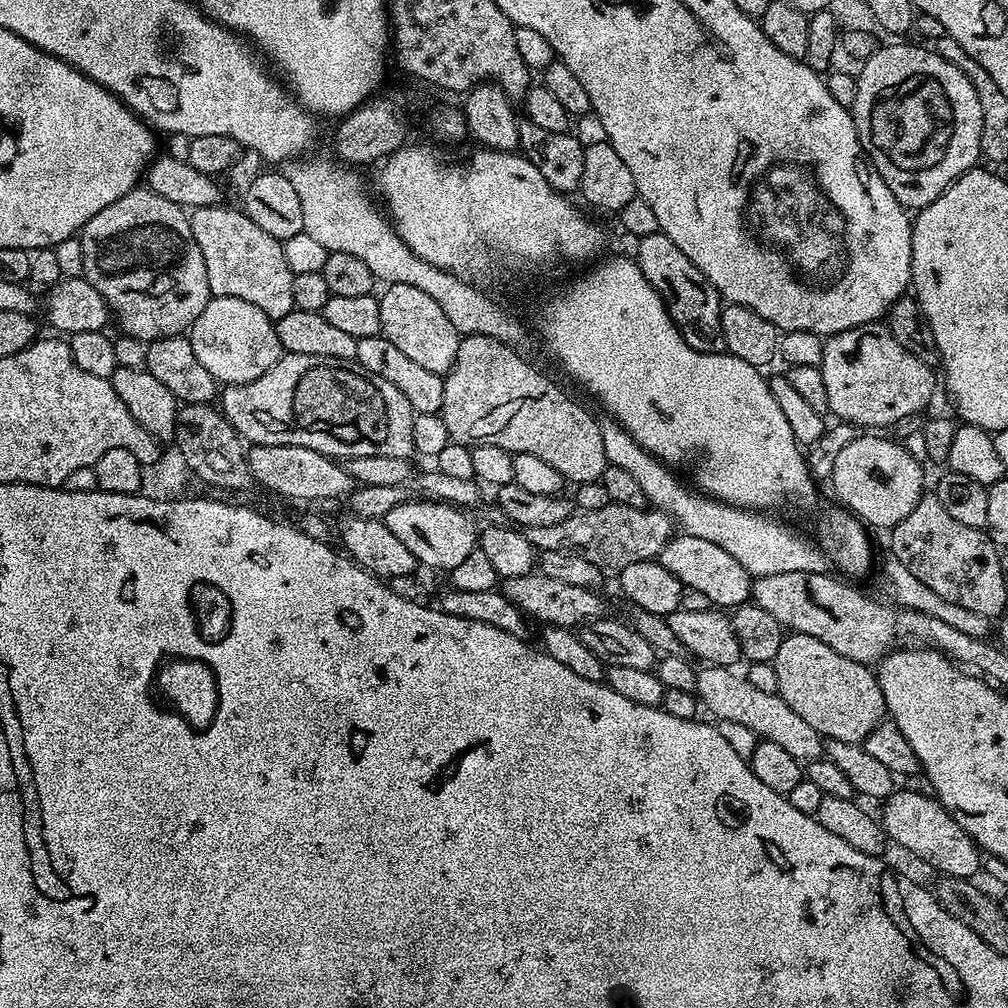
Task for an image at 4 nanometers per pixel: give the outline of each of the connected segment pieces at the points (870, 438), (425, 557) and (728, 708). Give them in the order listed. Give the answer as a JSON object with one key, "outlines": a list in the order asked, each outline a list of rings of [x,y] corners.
{"outlines":[[[[884,434],[857,435],[850,446],[838,453],[830,477],[837,498],[844,503],[841,505],[873,529],[891,530],[906,518],[906,514],[910,514],[910,510],[914,510],[914,506],[918,506],[926,492],[921,461],[911,456],[903,443],[892,440],[887,440]]],[[[409,498],[404,504],[394,506],[390,514],[382,517],[386,526],[414,554],[421,565],[428,568],[450,570],[460,565],[478,546],[478,524],[468,517],[469,513],[455,504],[429,498]]],[[[701,667],[696,673],[695,695],[703,707],[705,704],[717,716],[717,721],[725,720],[728,724],[737,724],[738,727],[753,732],[760,740],[775,742],[795,760],[807,762],[824,756],[825,739],[818,734],[818,730],[809,726],[799,714],[794,714],[794,710],[786,706],[779,694],[765,694],[755,686],[750,686],[747,675],[740,673],[739,676],[732,668]]]]}

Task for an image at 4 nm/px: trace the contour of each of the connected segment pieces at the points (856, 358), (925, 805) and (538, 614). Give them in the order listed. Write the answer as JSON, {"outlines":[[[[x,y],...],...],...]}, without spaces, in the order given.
{"outlines":[[[[873,322],[842,330],[823,341],[824,353],[819,370],[822,382],[826,382],[828,412],[836,415],[837,421],[855,424],[864,430],[884,430],[884,427],[895,426],[907,416],[923,413],[923,408],[932,400],[938,388],[938,376],[932,373],[933,365],[918,359],[891,336],[890,330],[883,323]]],[[[893,791],[882,804],[884,833],[889,840],[900,842],[918,854],[940,876],[975,877],[975,872],[979,873],[982,868],[981,849],[976,847],[970,834],[966,834],[966,830],[962,830],[962,826],[954,822],[954,818],[941,806],[935,795],[927,795],[923,796],[920,792]]],[[[533,570],[517,576],[506,576],[502,580],[504,597],[531,621],[542,620],[542,624],[553,628],[579,629],[592,620],[605,615],[604,600],[599,591],[573,586],[571,582],[562,582],[559,578],[546,578],[539,570]]]]}

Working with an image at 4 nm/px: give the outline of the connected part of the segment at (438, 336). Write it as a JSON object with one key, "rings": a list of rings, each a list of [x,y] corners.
{"rings":[[[389,284],[383,291],[378,296],[382,314],[380,335],[425,370],[434,370],[434,374],[439,376],[447,374],[454,366],[454,358],[458,358],[458,346],[462,337],[458,330],[454,330],[454,325],[450,318],[446,318],[446,313],[440,309],[438,302],[414,286]]]}

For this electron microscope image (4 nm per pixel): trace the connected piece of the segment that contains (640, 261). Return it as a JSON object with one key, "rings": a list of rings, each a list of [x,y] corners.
{"rings":[[[665,232],[646,234],[639,237],[635,244],[636,265],[642,274],[646,274],[646,282],[650,282],[652,289],[660,296],[684,341],[699,352],[725,351],[720,333],[722,297],[720,291],[708,281],[706,274],[702,274],[702,270],[698,270],[698,266],[694,266],[694,262],[690,262],[690,258],[686,258],[686,254],[682,254],[674,242],[670,242]]]}

